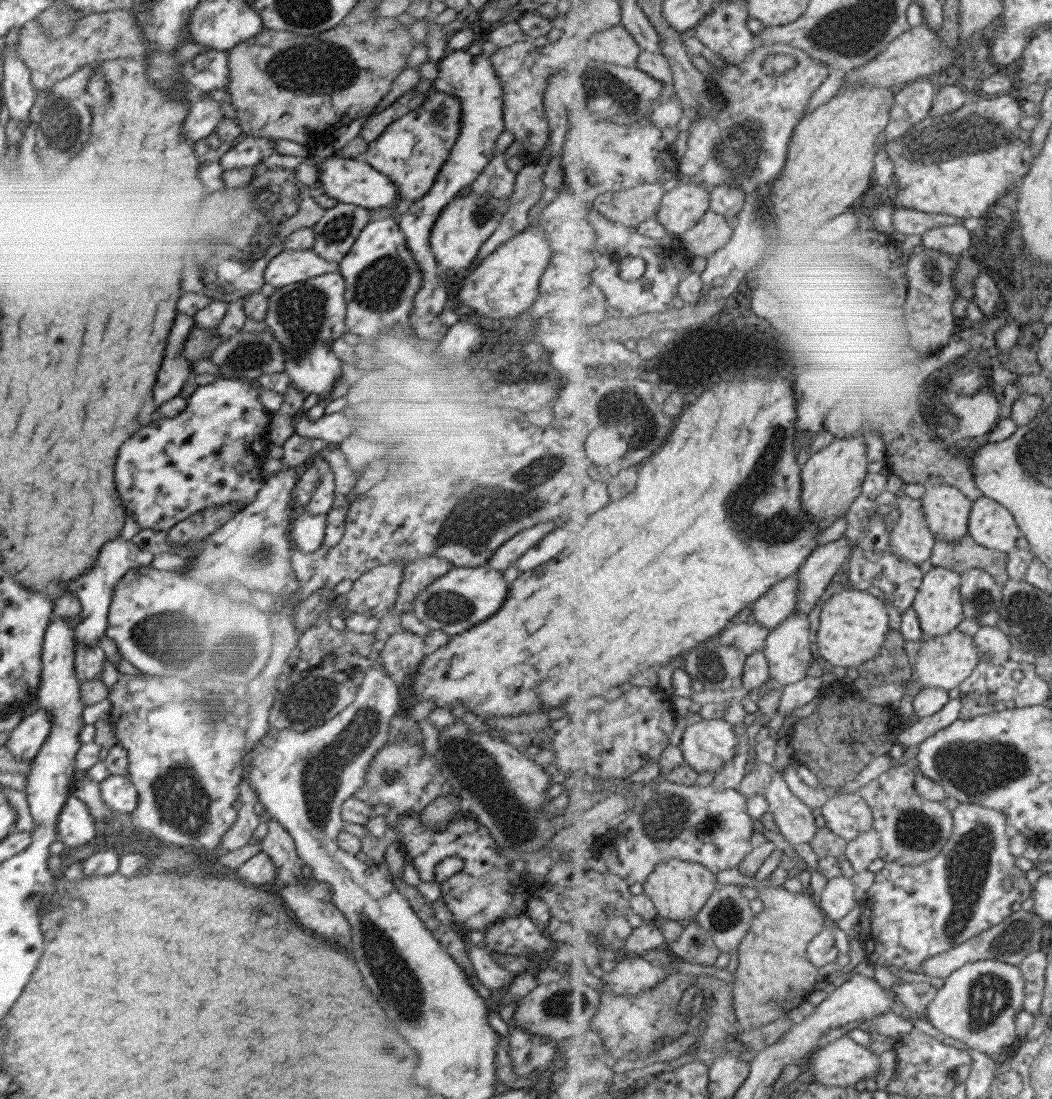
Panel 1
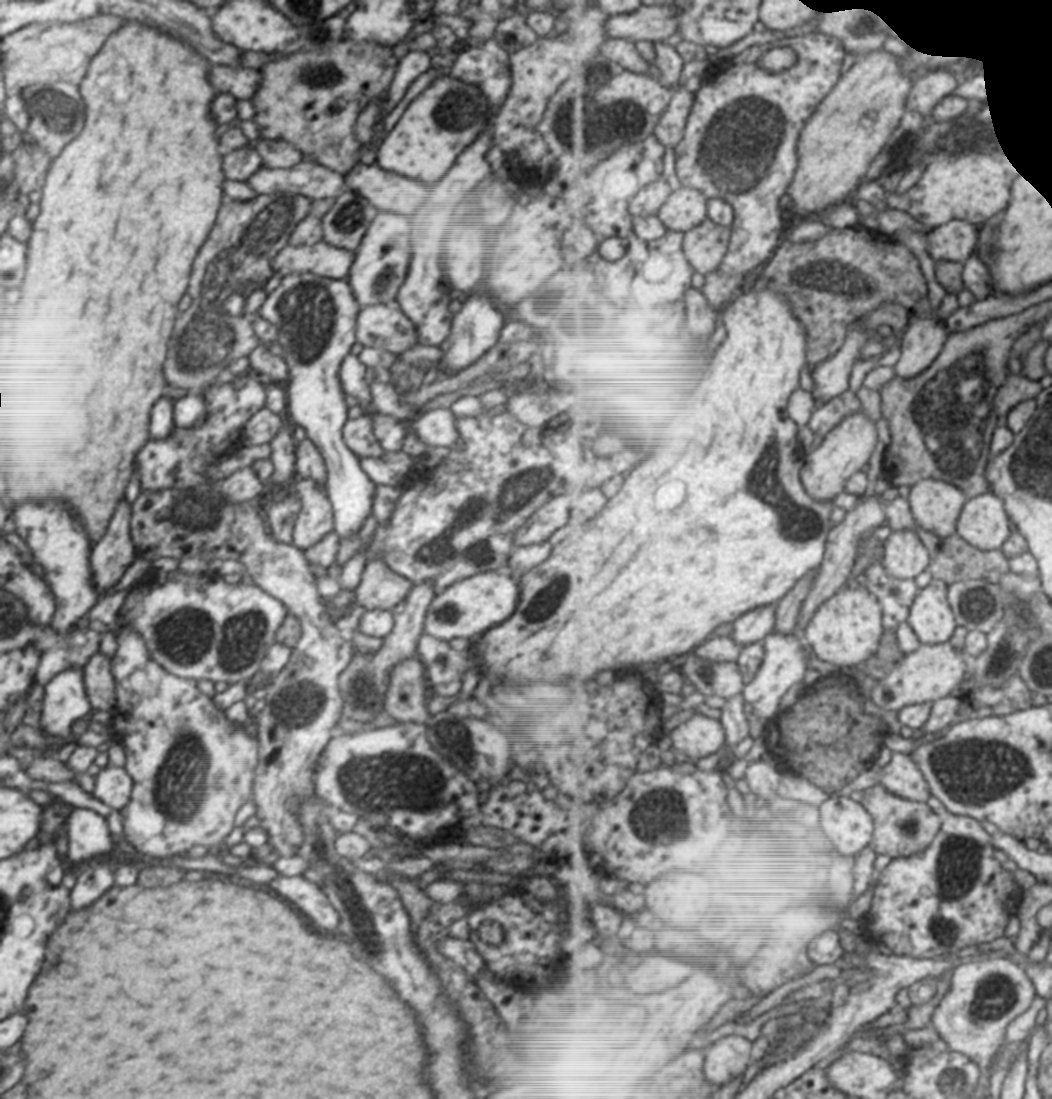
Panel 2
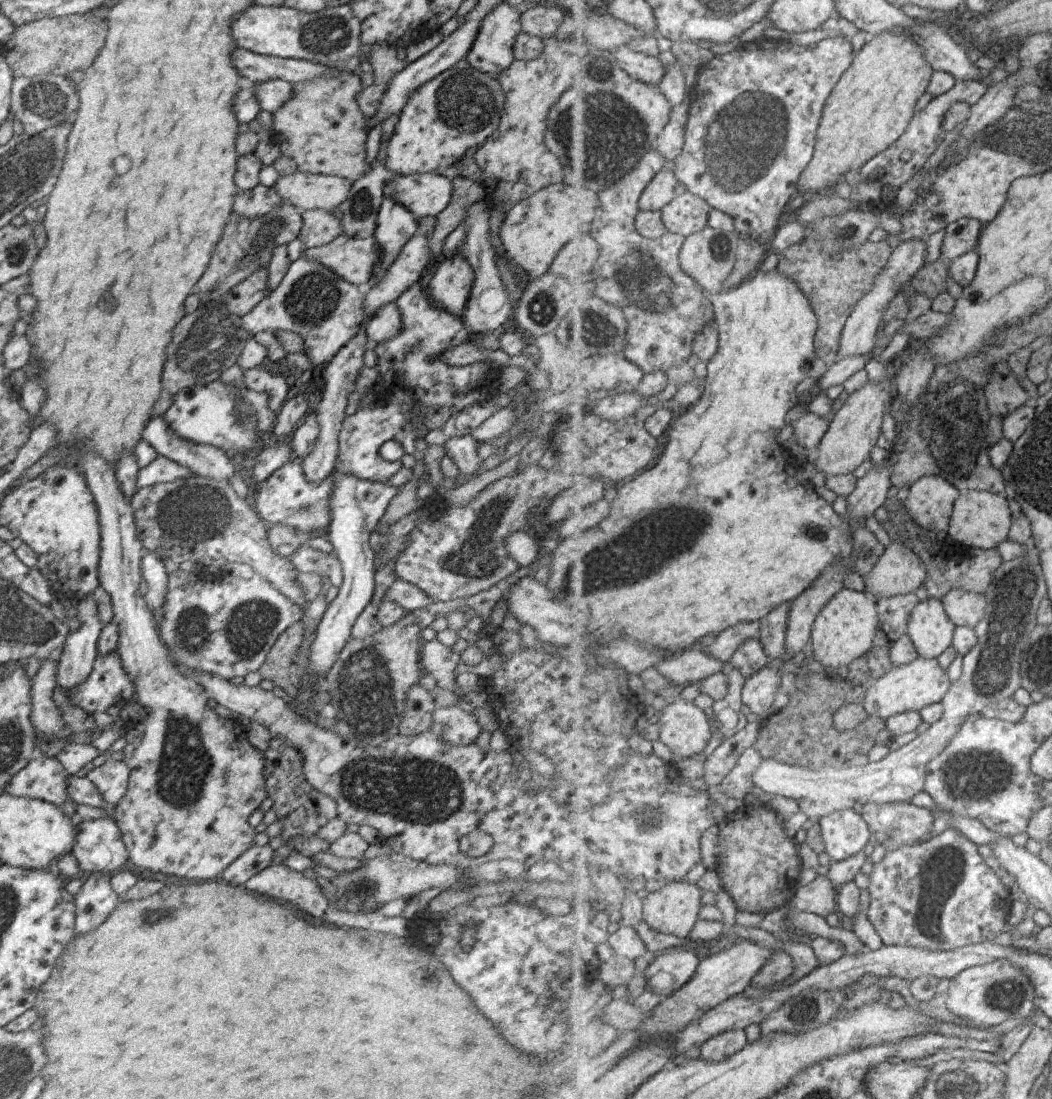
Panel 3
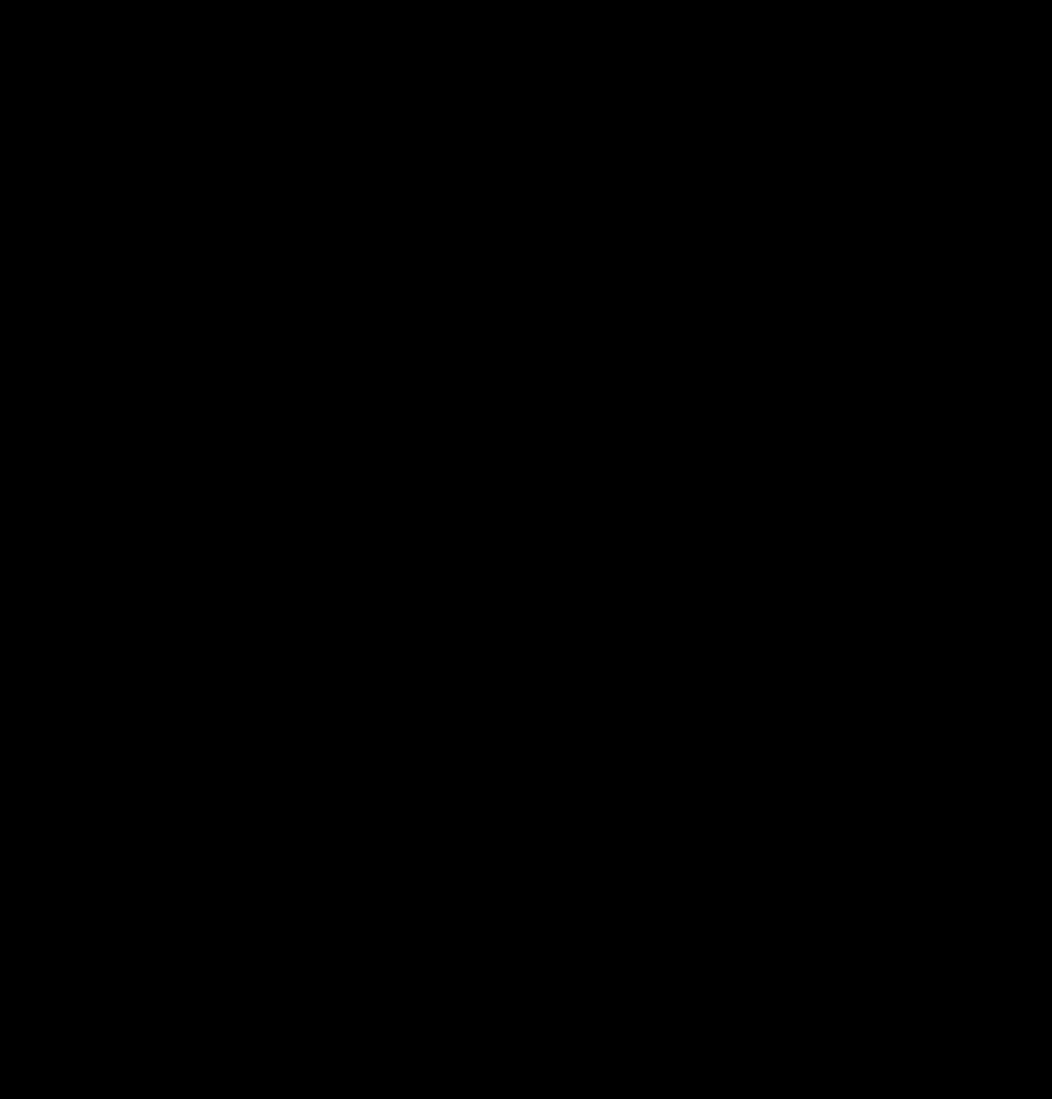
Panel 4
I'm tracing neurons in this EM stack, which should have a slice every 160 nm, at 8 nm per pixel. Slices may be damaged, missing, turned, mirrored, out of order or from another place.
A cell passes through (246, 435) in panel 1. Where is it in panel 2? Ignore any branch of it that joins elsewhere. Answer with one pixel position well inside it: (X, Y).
(180, 461)

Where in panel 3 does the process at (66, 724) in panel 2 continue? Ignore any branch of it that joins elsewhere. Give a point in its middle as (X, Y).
(78, 655)

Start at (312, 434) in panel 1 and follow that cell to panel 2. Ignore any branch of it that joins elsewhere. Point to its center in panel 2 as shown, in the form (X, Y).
(357, 434)

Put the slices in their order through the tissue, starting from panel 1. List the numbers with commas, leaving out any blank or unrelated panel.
1, 2, 3

